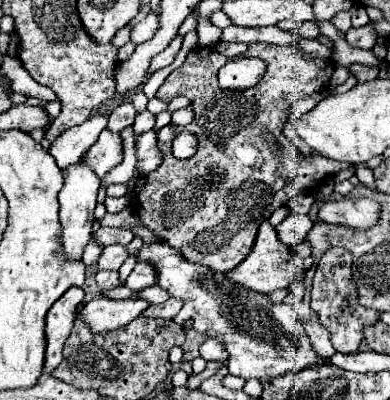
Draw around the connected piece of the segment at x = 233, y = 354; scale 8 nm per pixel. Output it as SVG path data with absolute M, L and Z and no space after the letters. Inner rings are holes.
M156 242L152 246L144 244L138 252L138 260L152 262L158 270L158 286L184 302L184 314L174 318L178 326L188 324L208 338L224 344L230 356L228 370L232 376L240 376L244 380L276 378L286 372L302 372L302 368L310 368L310 364L320 364L324 360L314 352L294 306L274 304L260 292L240 288L240 284L234 284L228 276L214 272L204 264L188 262L166 242Z

